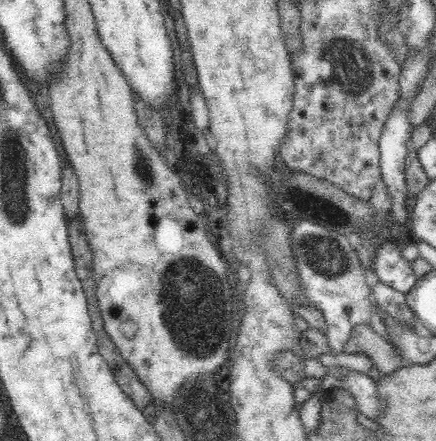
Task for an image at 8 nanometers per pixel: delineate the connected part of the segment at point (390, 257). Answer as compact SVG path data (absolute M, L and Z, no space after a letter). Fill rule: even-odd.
M389 238L376 250L373 260L374 279L407 294L418 279L411 269L411 262L401 256L397 241Z

